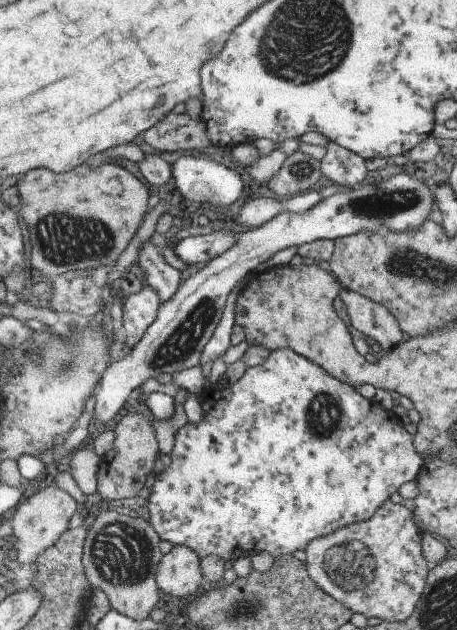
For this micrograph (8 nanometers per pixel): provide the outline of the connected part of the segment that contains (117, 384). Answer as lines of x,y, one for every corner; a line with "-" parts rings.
398,173
377,186
366,182
355,189
336,192
323,198
323,202
307,212
281,213
259,228
241,231
239,244
187,274
177,294
167,304
161,305
155,322
149,327
143,340
131,352
126,352
125,356
112,361
111,370
105,372
95,397
92,420
96,426
102,430
102,426
111,418
118,417
119,410
125,406
131,392
149,378
179,372
200,364
205,346
209,344
223,320
225,304
231,296
231,290
259,264
267,262
281,250
319,239
336,239
357,232
381,232
381,228
389,228
391,232
416,233
417,228
423,228
425,222
430,220
428,218
434,194
431,194
429,187
429,182
422,183
416,177

